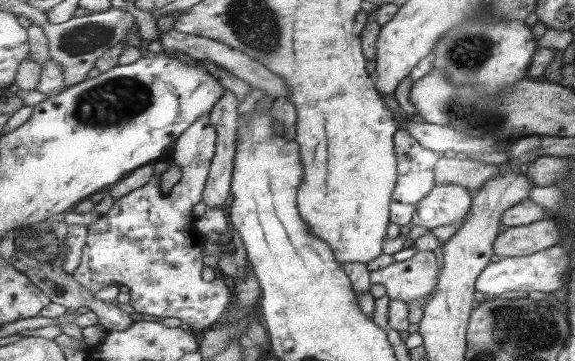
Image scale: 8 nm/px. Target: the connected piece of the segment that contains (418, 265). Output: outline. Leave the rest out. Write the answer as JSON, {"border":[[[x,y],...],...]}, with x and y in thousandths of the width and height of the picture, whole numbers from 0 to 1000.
{"border":[[[725,695],[717,712],[697,723],[683,723],[678,734],[643,753],[647,787],[664,787],[675,798],[678,831],[697,831],[706,837],[713,853],[711,886],[718,898],[734,889],[739,848],[746,837],[746,820],[757,809],[762,789],[763,731],[760,709],[751,695]]]}

